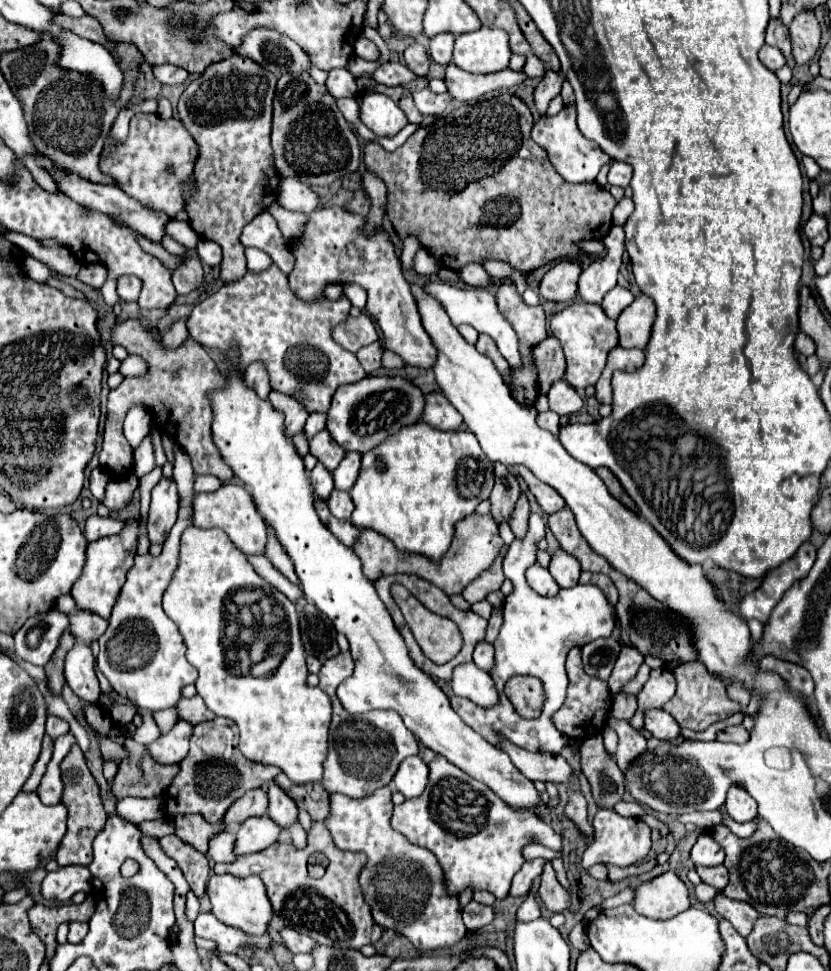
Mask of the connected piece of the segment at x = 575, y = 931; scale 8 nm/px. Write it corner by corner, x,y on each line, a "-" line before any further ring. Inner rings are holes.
584,922
576,924
576,926
572,928
568,940
570,940
570,944
572,944
576,950
580,950
580,952
586,950
586,948
590,946
590,940
588,940
588,936
586,936
586,924
584,924

